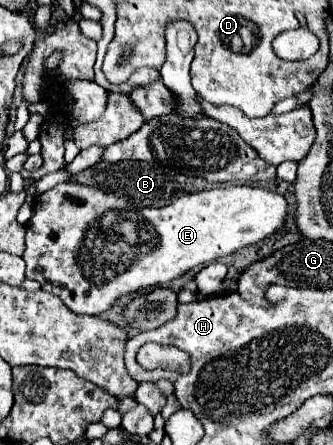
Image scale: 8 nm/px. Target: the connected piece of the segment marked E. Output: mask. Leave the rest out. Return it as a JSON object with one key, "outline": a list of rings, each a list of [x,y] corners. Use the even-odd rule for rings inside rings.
{"outline":[[[66,181],[36,197],[34,215],[26,229],[26,251],[22,259],[26,261],[26,277],[36,279],[44,291],[58,295],[70,311],[78,315],[98,315],[110,309],[114,301],[126,293],[134,293],[142,287],[162,287],[198,265],[208,265],[274,235],[284,225],[286,213],[286,197],[258,185],[234,185],[186,193],[162,209],[136,209],[122,197]]]}

